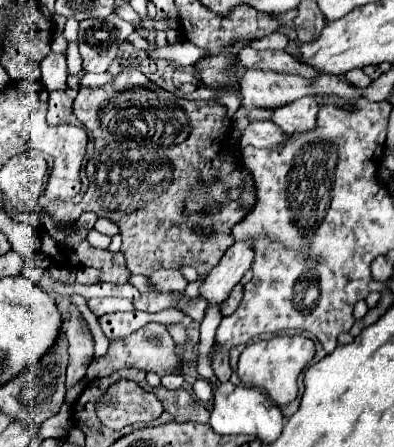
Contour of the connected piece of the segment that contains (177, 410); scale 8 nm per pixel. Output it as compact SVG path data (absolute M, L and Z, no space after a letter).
M149 388L159 402L163 404L163 414L159 416L159 424L177 420L177 422L209 422L209 410L195 400L187 390L167 390L167 388Z

